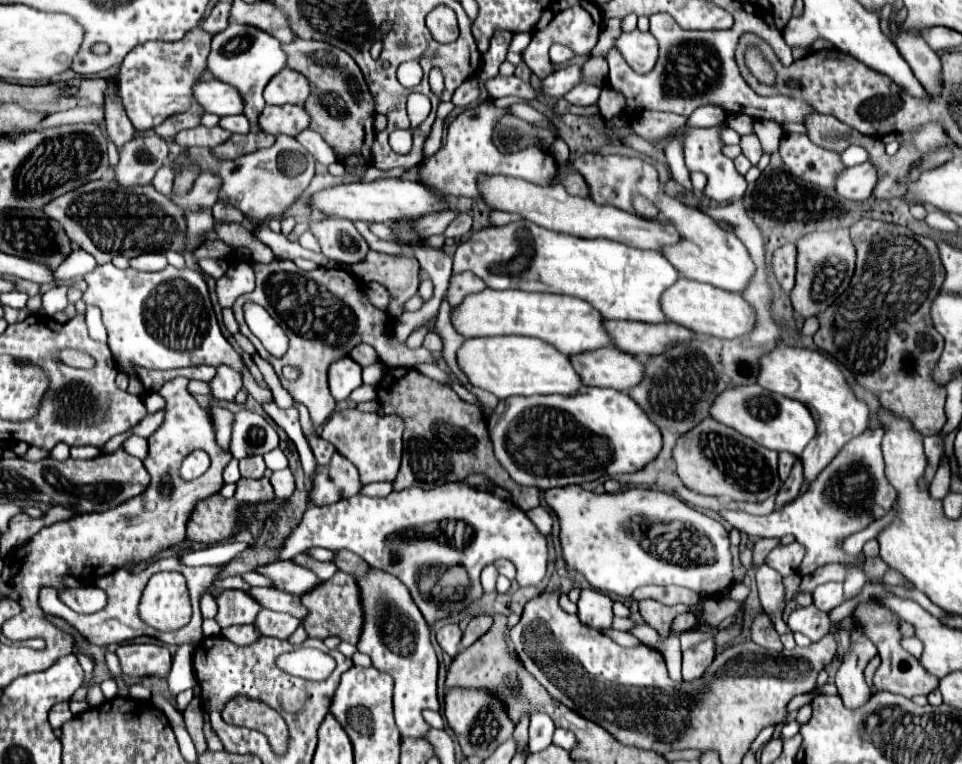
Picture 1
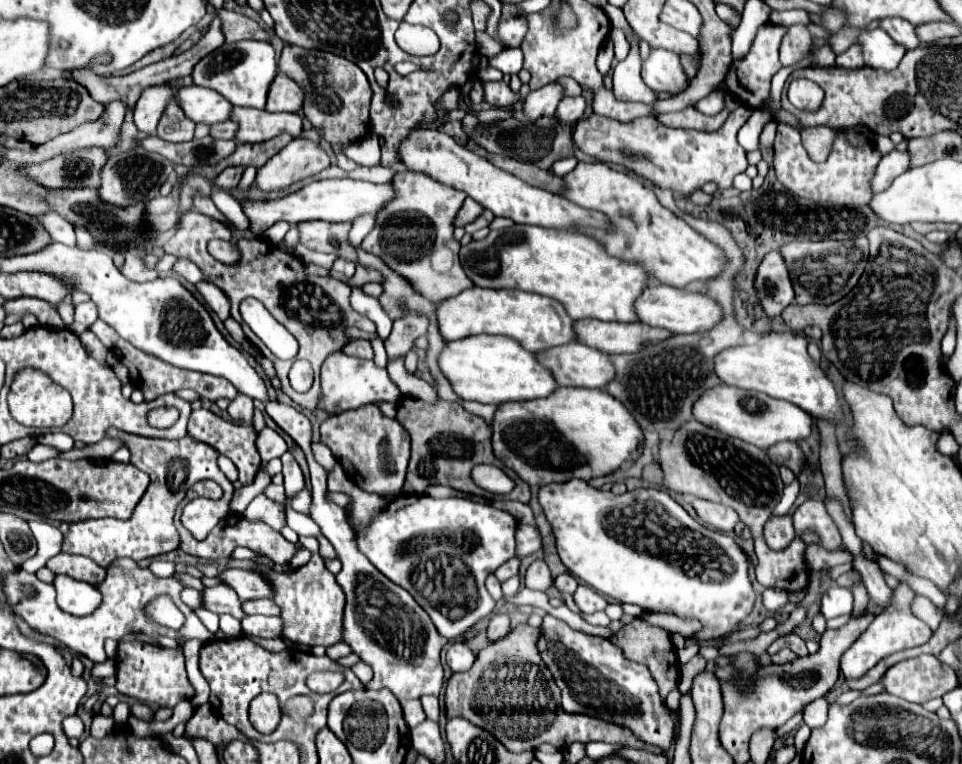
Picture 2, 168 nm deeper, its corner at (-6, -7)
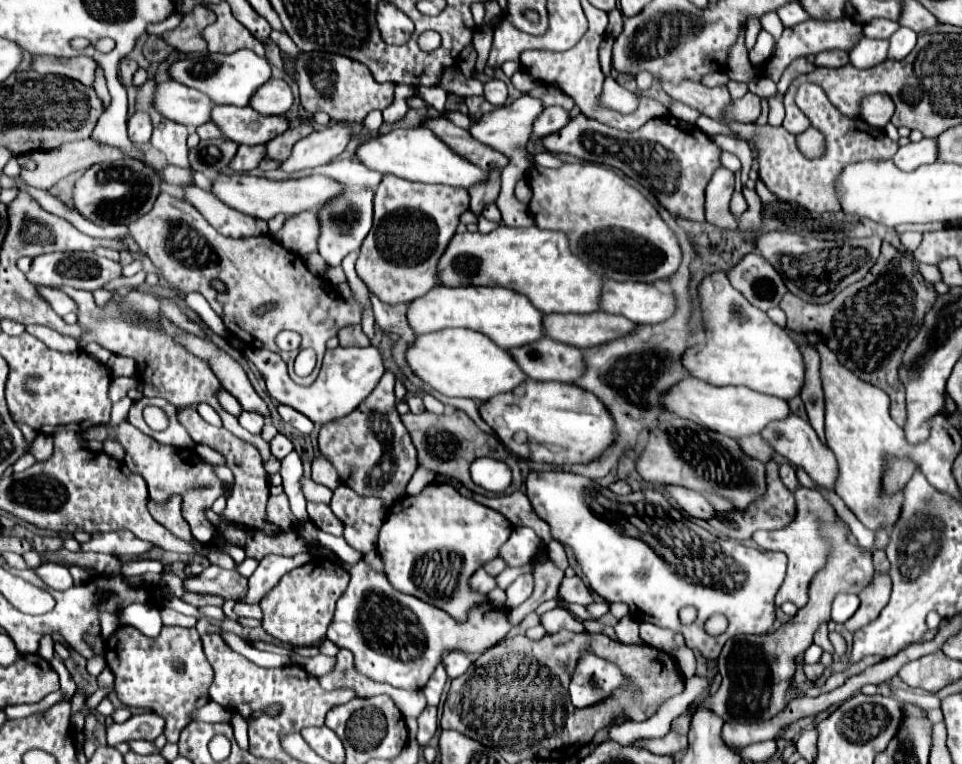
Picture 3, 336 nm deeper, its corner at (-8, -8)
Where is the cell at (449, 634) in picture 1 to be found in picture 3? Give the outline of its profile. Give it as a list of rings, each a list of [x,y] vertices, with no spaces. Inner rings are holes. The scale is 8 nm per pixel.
[[[449,652],[449,656],[445,658],[445,670],[451,678],[465,674],[469,666],[471,666],[471,658],[465,652]]]

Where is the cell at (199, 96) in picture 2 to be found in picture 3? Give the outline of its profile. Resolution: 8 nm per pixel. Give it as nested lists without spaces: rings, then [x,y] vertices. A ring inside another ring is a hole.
[[[169,80],[157,86],[155,106],[161,114],[165,114],[165,118],[181,122],[189,128],[197,128],[211,122],[211,110],[215,104],[207,94]]]

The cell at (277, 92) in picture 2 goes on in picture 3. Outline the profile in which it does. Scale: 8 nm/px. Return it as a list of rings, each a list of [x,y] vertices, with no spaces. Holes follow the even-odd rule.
[[[271,78],[269,84],[263,84],[257,90],[257,96],[253,96],[253,108],[257,112],[265,112],[265,116],[271,114],[285,114],[293,104],[293,92],[291,86],[285,80]]]

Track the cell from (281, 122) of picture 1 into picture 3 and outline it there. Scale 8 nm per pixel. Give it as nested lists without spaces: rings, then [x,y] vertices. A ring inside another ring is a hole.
[[[215,106],[211,120],[221,128],[225,138],[247,146],[265,144],[289,128],[285,116],[263,116],[251,106]]]

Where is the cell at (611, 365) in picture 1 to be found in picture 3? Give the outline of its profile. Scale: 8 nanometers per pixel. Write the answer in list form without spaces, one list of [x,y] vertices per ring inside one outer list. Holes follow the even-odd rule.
[[[541,338],[525,348],[511,348],[513,358],[521,364],[521,370],[531,380],[557,380],[557,382],[577,382],[585,372],[585,356],[575,346],[563,342]]]

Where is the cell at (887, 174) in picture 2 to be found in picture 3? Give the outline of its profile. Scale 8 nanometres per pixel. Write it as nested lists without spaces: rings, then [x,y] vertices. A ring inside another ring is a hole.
[[[923,138],[917,144],[909,142],[907,146],[901,146],[897,154],[893,156],[893,164],[907,172],[919,168],[921,164],[929,164],[935,160],[937,160],[937,146],[933,138]]]

